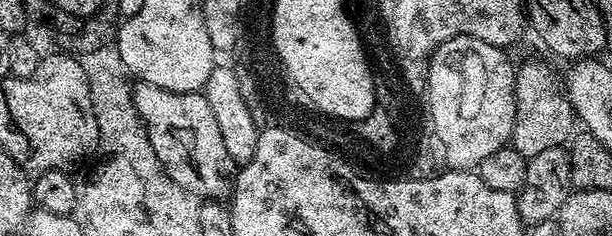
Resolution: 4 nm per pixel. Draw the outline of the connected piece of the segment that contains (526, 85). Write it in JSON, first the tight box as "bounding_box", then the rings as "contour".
{"bounding_box":[510,58,576,159],"contour":[[[538,58],[517,63],[514,71],[514,99],[516,120],[510,142],[516,152],[530,159],[541,151],[547,151],[548,148],[567,145],[568,139],[575,133],[576,115],[570,103],[567,87],[562,87],[557,72],[548,63],[541,62]]]}

